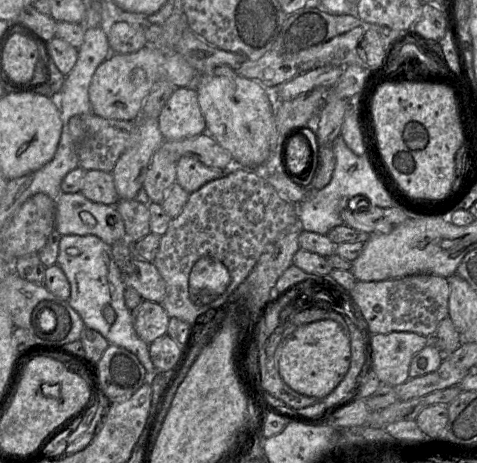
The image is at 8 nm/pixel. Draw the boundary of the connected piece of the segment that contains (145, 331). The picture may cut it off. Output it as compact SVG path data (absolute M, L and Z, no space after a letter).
M143 300L131 311L134 329L147 344L167 334L170 317L161 303Z

